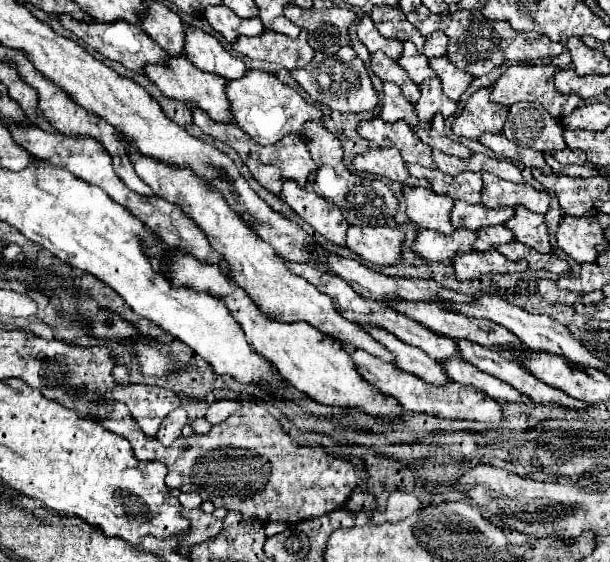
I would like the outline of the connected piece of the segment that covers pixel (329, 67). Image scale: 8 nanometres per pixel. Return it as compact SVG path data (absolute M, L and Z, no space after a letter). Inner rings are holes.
M344 46L336 54L330 54L330 56L326 52L316 52L308 68L294 70L292 78L306 90L306 94L316 104L324 104L338 112L356 112L358 114L364 110L372 110L378 104L378 96L376 96L376 90L372 88L364 62L360 60L360 56L354 52L352 46Z

